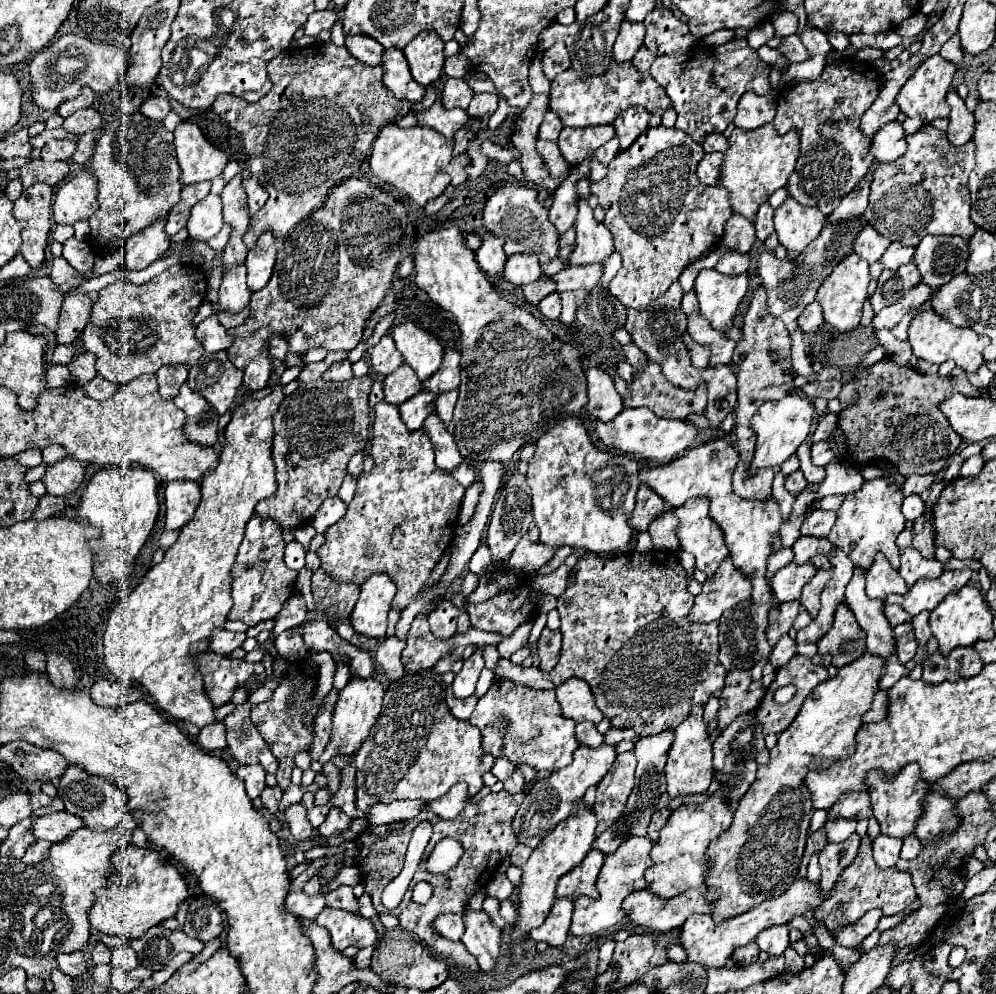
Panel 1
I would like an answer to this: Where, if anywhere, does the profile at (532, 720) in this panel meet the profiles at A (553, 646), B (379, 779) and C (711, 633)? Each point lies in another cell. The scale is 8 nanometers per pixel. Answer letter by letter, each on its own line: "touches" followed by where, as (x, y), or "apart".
A: apart
B: touches (481, 738)
C: touches (523, 685)

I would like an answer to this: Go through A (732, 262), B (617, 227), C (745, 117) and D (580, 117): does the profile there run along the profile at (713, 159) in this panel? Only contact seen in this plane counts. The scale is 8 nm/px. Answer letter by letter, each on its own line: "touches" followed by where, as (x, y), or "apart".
A: apart
B: touches (697, 175)
C: apart
D: apart

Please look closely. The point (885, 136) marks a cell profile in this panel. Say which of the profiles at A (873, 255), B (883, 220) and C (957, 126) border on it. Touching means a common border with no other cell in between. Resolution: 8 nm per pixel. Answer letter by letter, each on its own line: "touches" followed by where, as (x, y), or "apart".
A: apart
B: touches (900, 156)
C: apart

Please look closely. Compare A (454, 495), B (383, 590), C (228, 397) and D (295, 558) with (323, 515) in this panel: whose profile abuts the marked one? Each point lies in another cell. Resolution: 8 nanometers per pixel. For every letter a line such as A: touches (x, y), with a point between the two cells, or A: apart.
A: touches (337, 521)
B: apart
C: apart
D: apart

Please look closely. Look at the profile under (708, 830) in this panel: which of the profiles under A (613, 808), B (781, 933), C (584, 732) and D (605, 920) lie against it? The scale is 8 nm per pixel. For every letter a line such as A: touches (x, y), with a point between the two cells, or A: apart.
A: apart
B: apart
C: apart
D: touches (648, 866)

